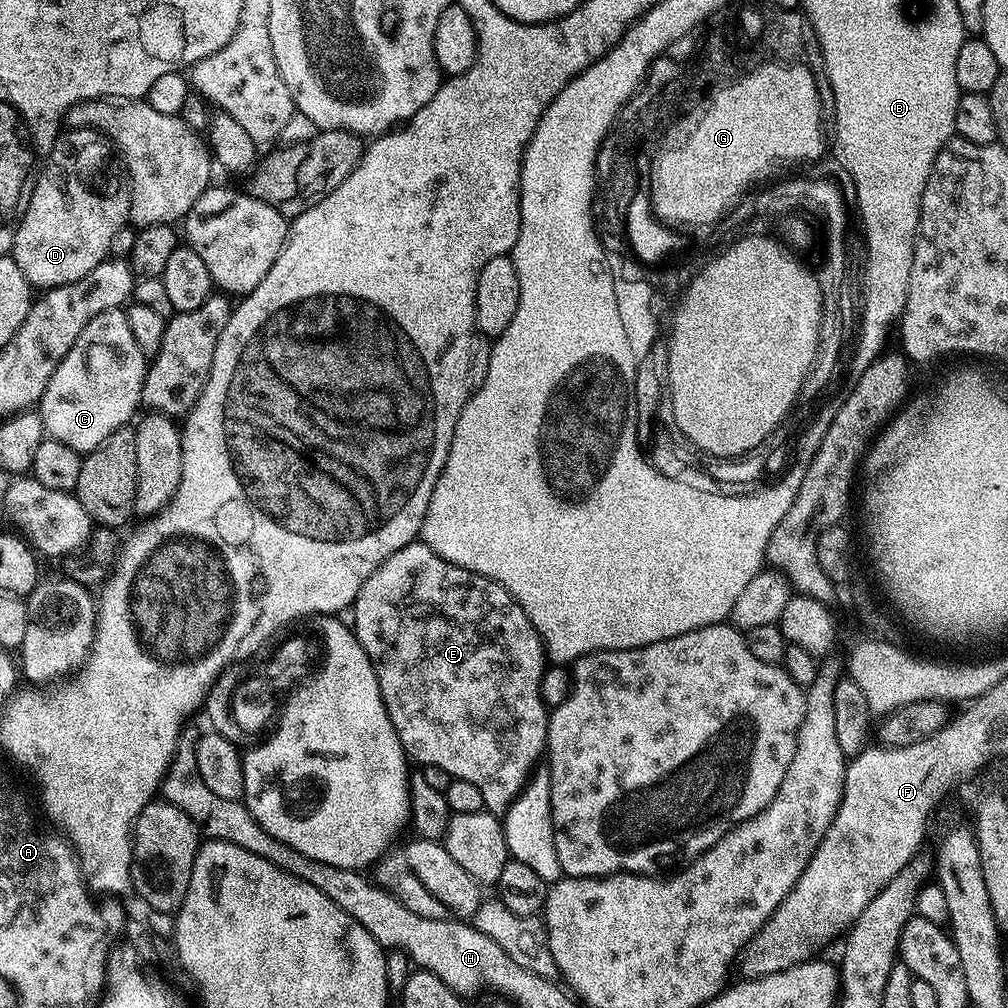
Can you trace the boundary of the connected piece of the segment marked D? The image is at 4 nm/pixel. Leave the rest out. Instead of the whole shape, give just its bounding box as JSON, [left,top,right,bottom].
[12,128,131,290]

